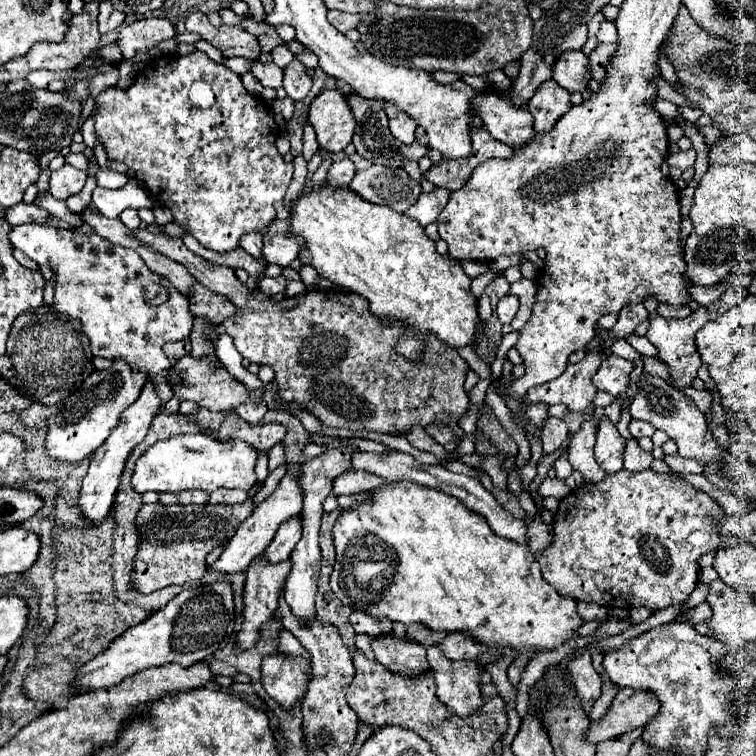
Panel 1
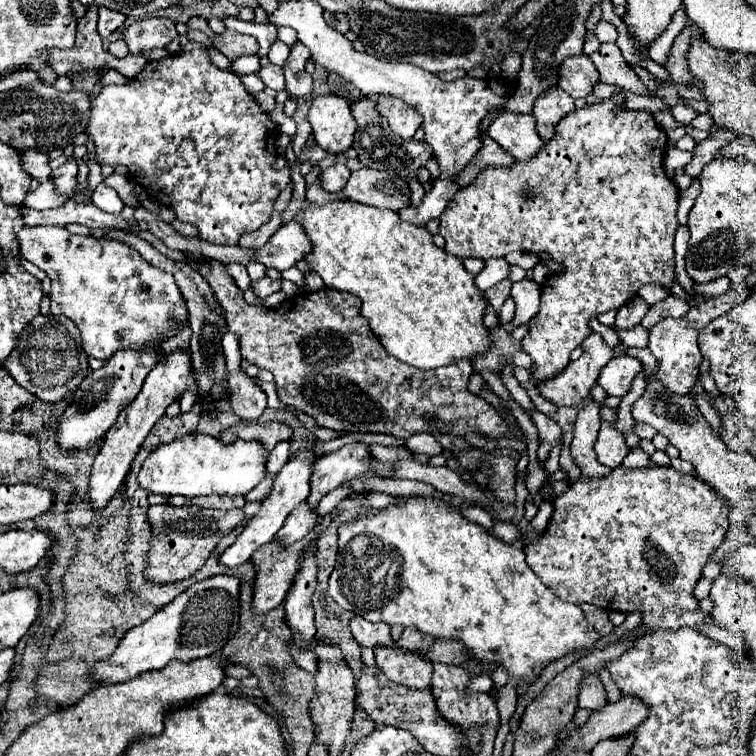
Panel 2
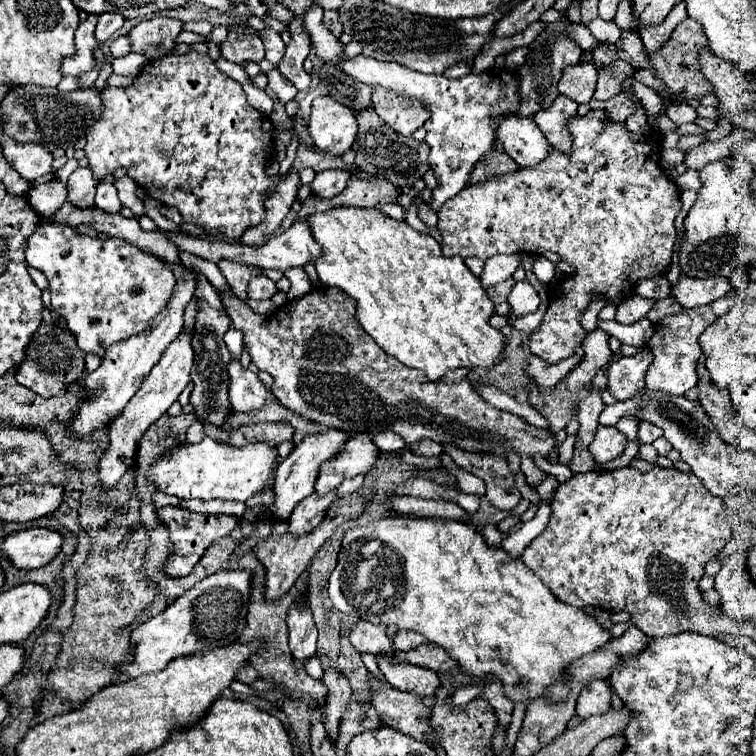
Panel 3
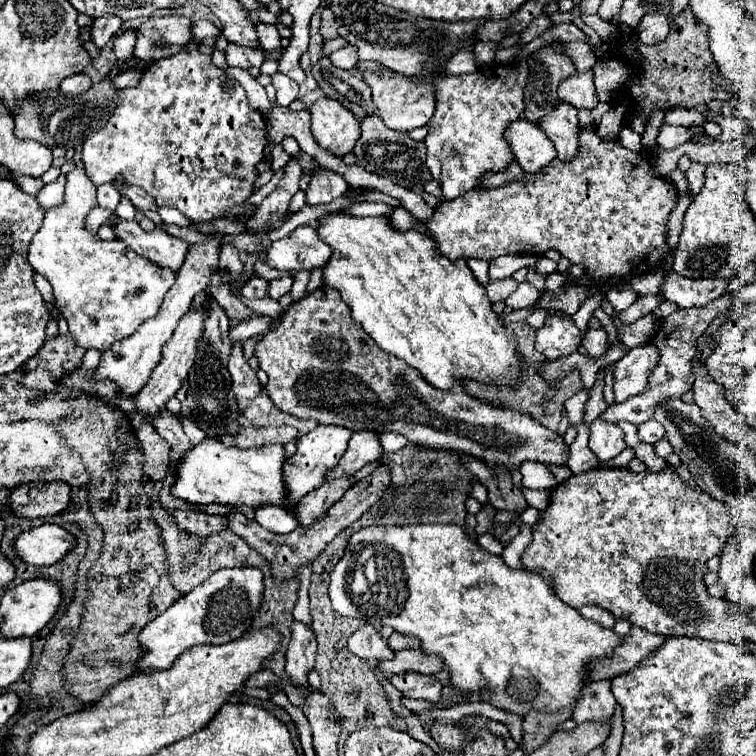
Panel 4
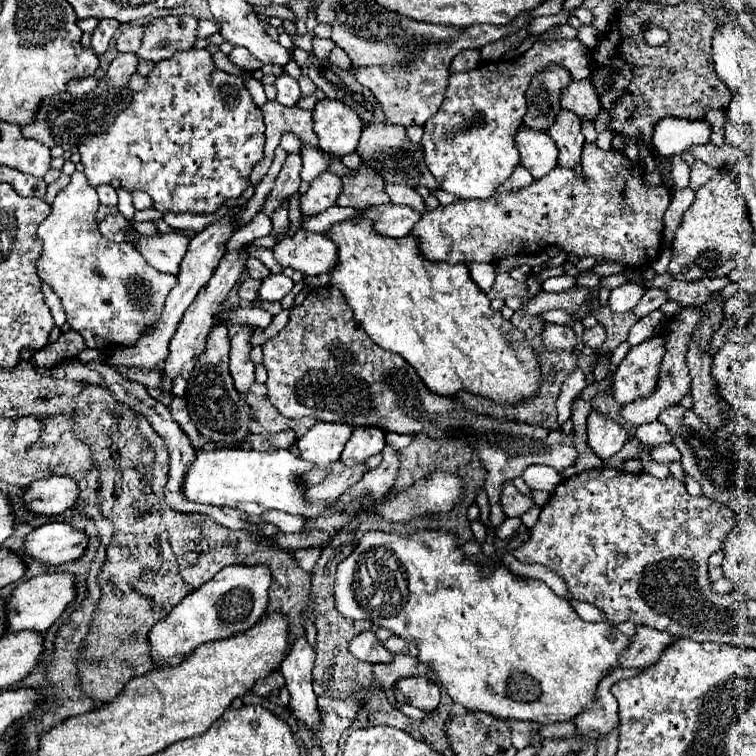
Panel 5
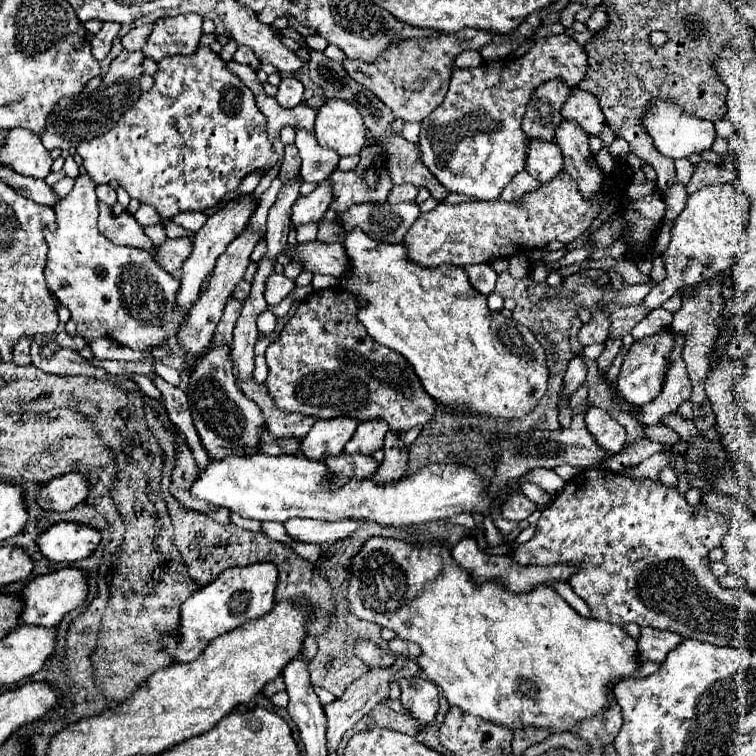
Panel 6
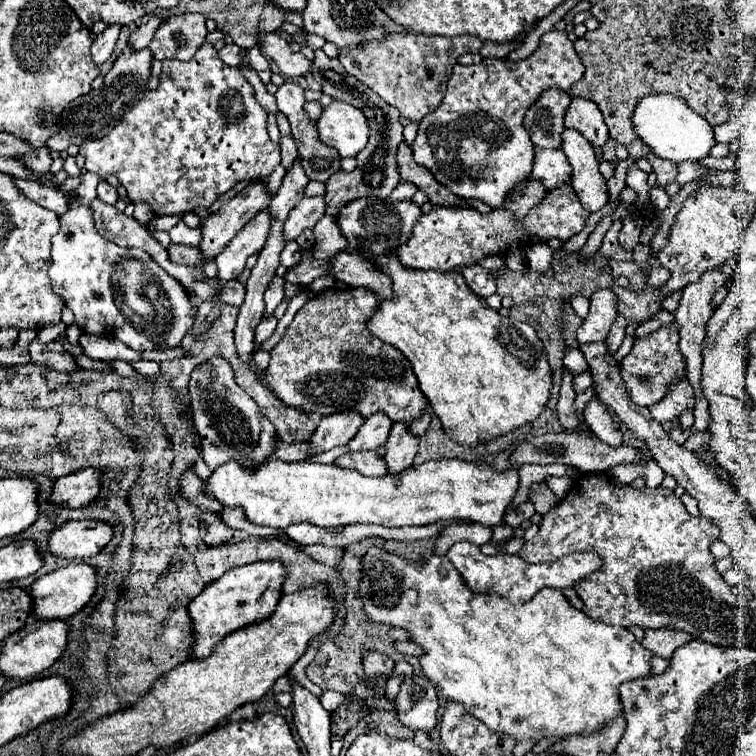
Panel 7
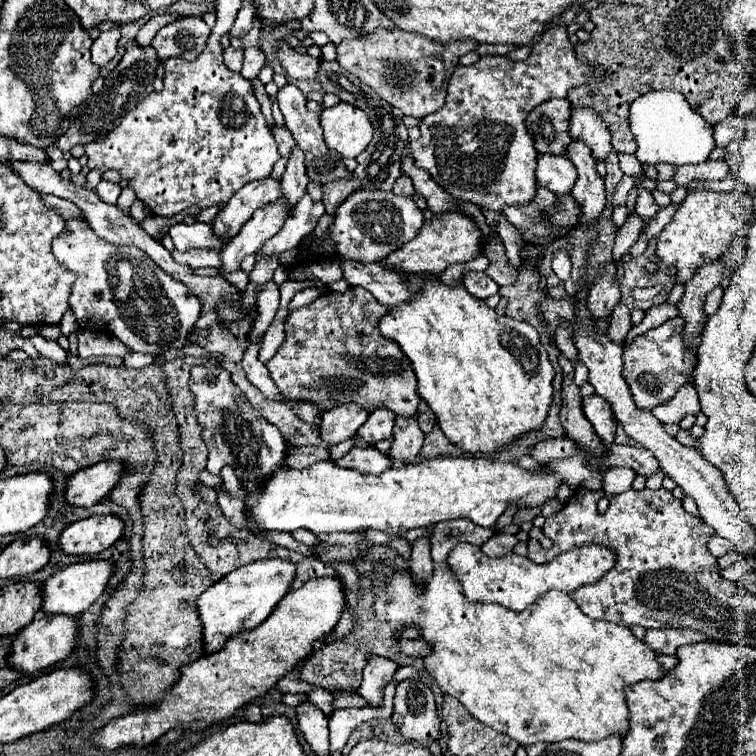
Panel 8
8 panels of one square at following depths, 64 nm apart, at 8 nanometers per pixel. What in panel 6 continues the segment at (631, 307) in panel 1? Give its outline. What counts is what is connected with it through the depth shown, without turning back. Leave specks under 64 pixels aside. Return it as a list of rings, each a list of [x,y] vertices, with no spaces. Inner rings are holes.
[[[732,184],[704,186],[688,196],[684,210],[672,226],[670,246],[662,252],[666,266],[666,280],[650,290],[644,298],[644,306],[650,310],[662,306],[684,286],[696,286],[706,278],[730,270],[746,252],[746,228],[748,228],[750,202],[744,192],[738,192]]]

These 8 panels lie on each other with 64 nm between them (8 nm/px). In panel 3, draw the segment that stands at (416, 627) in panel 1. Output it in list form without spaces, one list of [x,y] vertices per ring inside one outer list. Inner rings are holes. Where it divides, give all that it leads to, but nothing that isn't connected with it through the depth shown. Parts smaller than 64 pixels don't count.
[[[400,630],[400,632],[396,632],[396,636],[392,638],[392,644],[394,644],[394,650],[396,650],[396,652],[412,650],[412,648],[424,644],[424,642],[426,642],[426,640],[424,640],[420,634],[408,632],[408,630]]]

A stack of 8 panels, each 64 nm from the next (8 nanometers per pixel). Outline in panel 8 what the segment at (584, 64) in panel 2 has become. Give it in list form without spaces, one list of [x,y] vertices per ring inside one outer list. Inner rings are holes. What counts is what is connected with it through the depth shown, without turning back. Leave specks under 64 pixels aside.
[[[590,108],[572,110],[570,116],[570,136],[574,140],[582,140],[596,160],[604,160],[612,152],[610,132],[604,126],[604,120]]]

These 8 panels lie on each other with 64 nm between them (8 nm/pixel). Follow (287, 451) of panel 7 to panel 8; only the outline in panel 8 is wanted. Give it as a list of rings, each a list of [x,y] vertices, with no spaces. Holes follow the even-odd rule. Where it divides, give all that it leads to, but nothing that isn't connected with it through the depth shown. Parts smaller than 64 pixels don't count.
[[[302,446],[302,448],[290,448],[290,458],[286,460],[286,464],[290,468],[306,468],[312,466],[316,462],[322,460],[330,460],[330,450],[326,450],[326,446]]]

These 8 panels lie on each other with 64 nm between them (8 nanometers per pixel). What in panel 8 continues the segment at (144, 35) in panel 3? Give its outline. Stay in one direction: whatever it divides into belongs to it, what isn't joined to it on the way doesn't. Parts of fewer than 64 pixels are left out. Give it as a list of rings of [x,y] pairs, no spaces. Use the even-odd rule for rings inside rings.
[[[186,16],[158,30],[152,46],[160,60],[182,56],[184,60],[194,60],[206,46],[210,36],[208,24],[200,16]]]

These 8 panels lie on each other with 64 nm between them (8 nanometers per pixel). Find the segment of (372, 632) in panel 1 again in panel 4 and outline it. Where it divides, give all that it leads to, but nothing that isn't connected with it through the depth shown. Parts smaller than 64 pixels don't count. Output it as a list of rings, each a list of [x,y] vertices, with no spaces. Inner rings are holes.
[[[370,624],[356,630],[348,638],[348,650],[364,660],[392,660],[392,650],[388,648],[386,640],[380,636],[378,630],[374,630]]]

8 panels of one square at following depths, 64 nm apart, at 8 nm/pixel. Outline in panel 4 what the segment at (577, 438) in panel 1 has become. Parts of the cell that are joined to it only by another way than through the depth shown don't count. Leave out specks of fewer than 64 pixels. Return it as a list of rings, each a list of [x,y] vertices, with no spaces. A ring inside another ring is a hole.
[[[598,372],[598,374],[596,374],[596,384],[594,384],[592,390],[590,390],[590,398],[588,398],[586,410],[584,410],[586,426],[590,426],[590,424],[608,408],[608,404],[606,404],[604,398],[602,398],[602,386],[604,386],[604,374]]]

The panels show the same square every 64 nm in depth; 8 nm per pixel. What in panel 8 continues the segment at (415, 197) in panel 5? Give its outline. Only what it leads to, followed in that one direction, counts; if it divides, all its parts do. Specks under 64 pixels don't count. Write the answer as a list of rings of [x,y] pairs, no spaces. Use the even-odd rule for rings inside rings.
[[[402,174],[402,176],[396,180],[394,192],[396,192],[396,194],[406,194],[406,196],[412,196],[412,194],[414,194],[414,186],[412,186],[412,182],[410,182],[410,178],[408,178],[406,174]]]

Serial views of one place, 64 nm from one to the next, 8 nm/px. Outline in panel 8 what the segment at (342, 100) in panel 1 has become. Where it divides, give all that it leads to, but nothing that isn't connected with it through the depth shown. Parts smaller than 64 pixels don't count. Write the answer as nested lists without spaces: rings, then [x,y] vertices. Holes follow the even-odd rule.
[[[344,102],[334,108],[324,108],[320,122],[328,148],[340,152],[344,158],[356,158],[362,154],[374,134],[368,114]]]

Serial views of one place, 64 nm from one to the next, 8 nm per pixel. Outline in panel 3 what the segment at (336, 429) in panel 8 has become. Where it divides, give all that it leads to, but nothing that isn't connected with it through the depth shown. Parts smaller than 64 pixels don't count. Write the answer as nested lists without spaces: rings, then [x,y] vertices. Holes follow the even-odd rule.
[[[324,430],[324,432],[318,432],[318,434],[306,436],[300,444],[296,444],[292,454],[286,460],[282,460],[282,464],[278,466],[276,486],[274,486],[274,508],[272,508],[274,518],[288,520],[288,514],[292,514],[294,506],[302,498],[306,498],[308,494],[314,492],[314,484],[316,484],[316,478],[320,474],[320,466],[326,460],[332,460],[344,448],[346,438],[348,436],[342,430]]]

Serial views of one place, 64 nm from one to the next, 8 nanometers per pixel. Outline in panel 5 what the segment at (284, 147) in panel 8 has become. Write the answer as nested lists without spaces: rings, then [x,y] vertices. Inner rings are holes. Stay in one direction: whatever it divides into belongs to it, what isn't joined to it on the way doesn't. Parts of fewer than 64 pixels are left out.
[[[288,154],[272,192],[268,194],[266,202],[264,202],[264,214],[272,216],[272,210],[276,210],[276,206],[282,204],[284,198],[290,198],[292,194],[298,192],[300,186],[300,166],[302,166],[302,158],[298,154]]]

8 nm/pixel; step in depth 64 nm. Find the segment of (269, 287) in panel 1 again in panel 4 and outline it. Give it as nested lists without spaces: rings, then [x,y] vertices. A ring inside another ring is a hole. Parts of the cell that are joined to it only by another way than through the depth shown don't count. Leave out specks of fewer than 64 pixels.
[[[252,276],[240,290],[240,294],[244,298],[266,298],[266,290],[268,290],[268,282],[264,278]]]

